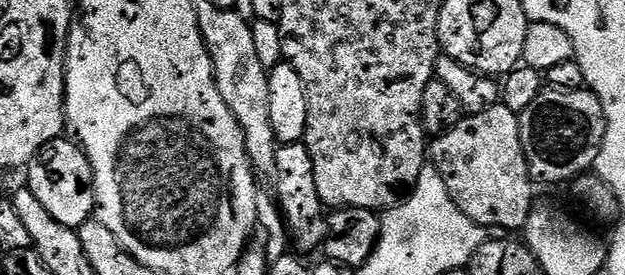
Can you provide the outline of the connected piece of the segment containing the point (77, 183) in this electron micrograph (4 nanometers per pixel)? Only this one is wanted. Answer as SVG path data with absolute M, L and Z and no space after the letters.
M61 137L47 143L36 154L36 157L28 162L26 174L28 174L27 190L34 193L34 197L42 205L42 209L46 209L46 213L50 213L50 217L54 217L54 221L73 229L79 229L83 223L89 222L93 218L96 209L96 194L92 188L92 166L84 155L84 150L71 138Z

